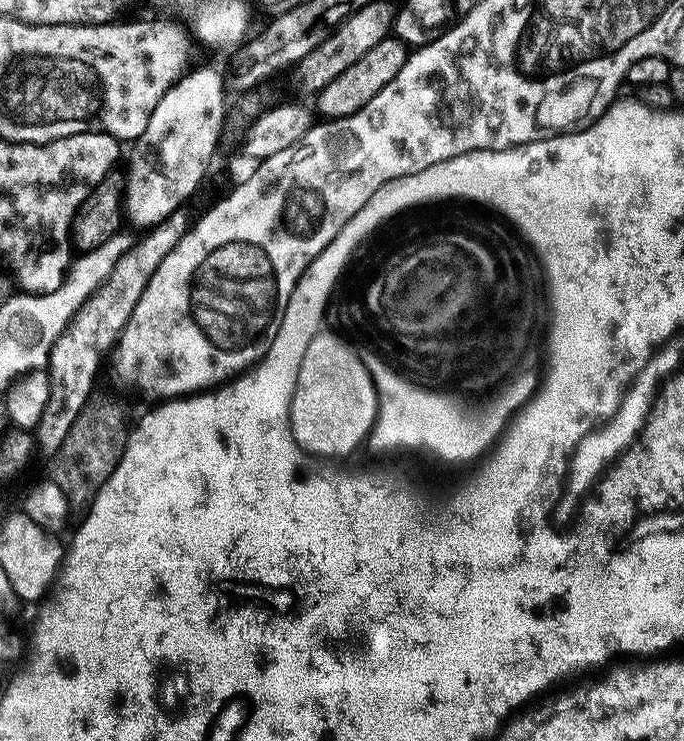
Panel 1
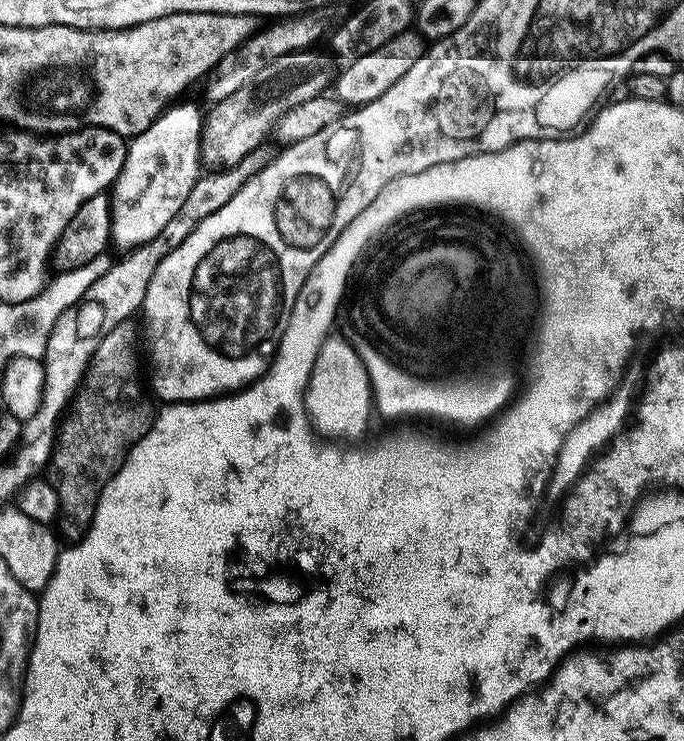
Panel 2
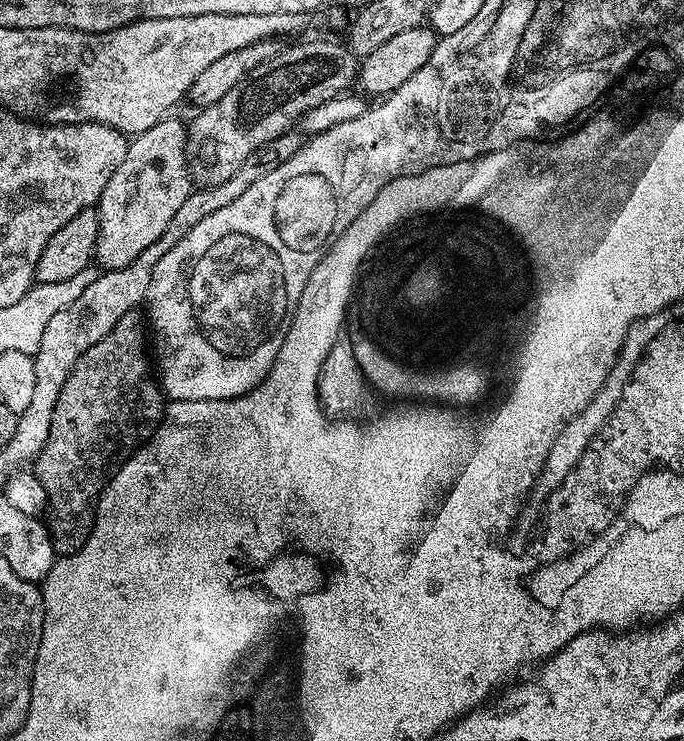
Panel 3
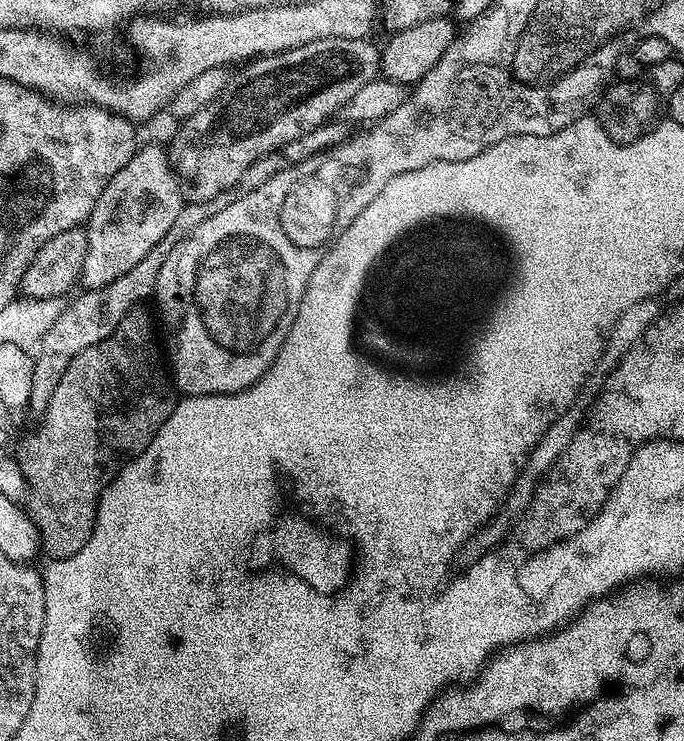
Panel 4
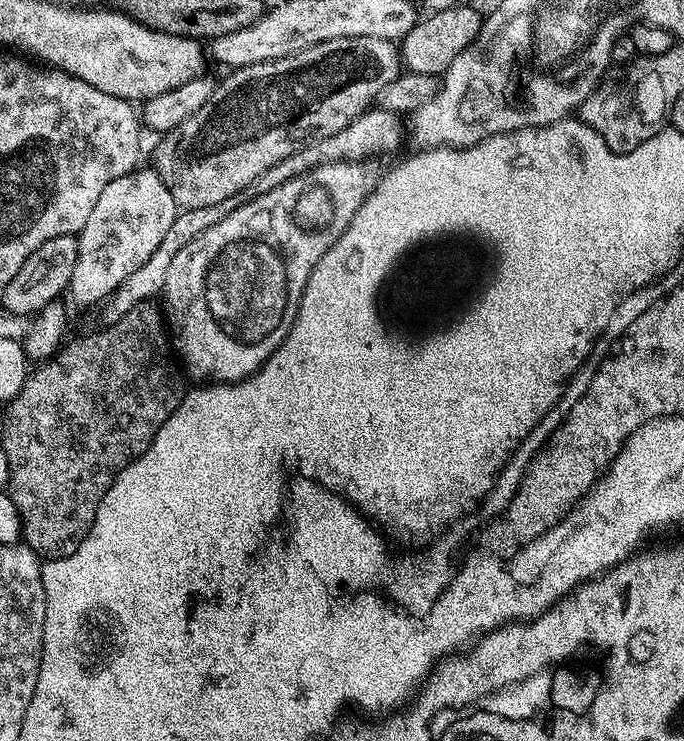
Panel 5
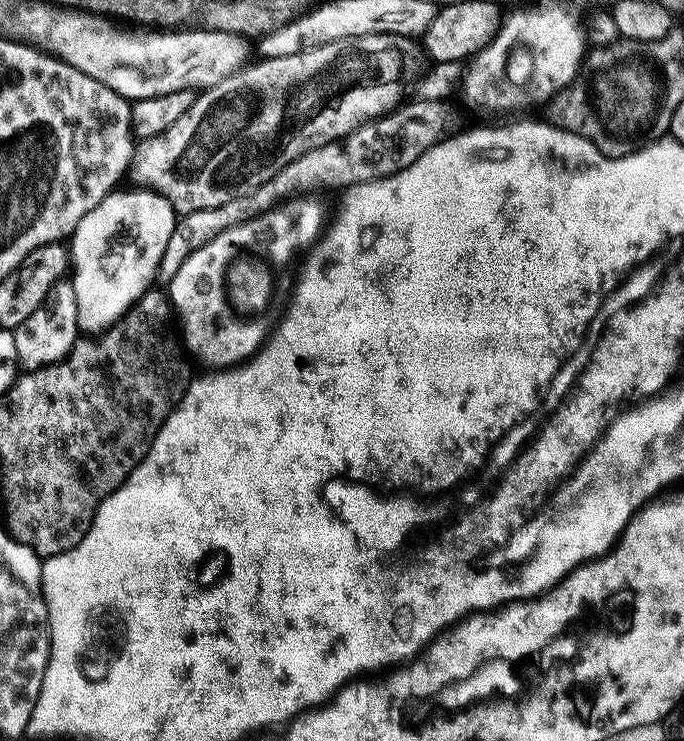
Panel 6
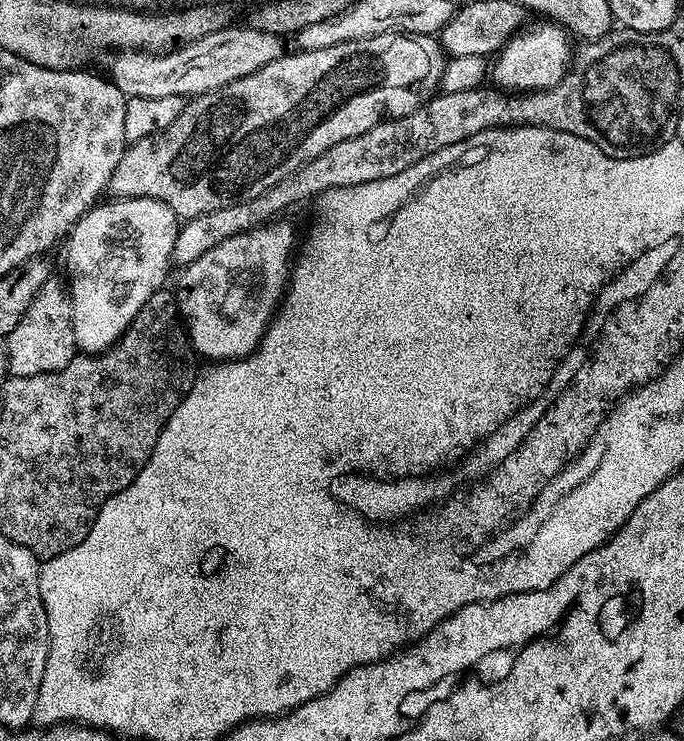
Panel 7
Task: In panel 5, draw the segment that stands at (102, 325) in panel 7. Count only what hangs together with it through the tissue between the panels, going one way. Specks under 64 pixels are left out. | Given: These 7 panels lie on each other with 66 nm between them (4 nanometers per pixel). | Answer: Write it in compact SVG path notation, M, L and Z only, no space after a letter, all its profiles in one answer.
M141 167L133 170L127 176L114 178L106 190L94 202L94 210L90 210L90 218L86 218L86 226L78 233L80 245L78 246L78 266L74 266L74 278L70 285L70 296L73 296L80 304L96 304L107 301L108 297L116 291L138 266L154 254L159 243L165 237L170 226L173 225L178 209L170 190L164 185L159 174L151 167Z

